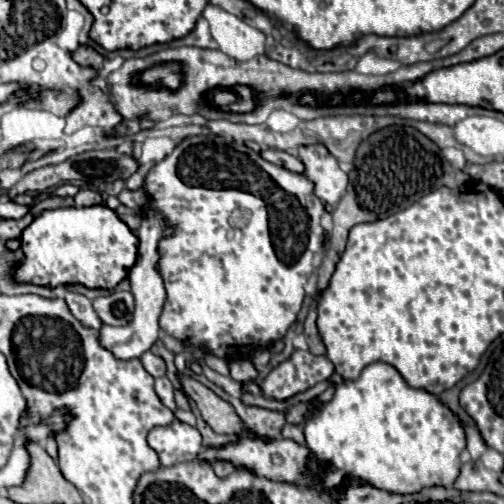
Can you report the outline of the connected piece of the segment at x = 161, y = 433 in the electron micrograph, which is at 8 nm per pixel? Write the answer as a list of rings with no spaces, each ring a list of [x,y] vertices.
[[[174,420],[168,426],[152,428],[148,434],[148,444],[160,456],[160,464],[168,466],[198,456],[202,450],[202,436],[196,428]]]

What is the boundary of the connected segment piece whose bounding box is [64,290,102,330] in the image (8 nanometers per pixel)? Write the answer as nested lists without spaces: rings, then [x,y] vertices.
[[[68,290],[68,292],[64,294],[64,300],[66,300],[70,312],[72,312],[86,328],[96,328],[96,330],[98,330],[98,328],[102,326],[100,318],[96,316],[96,312],[94,312],[94,308],[92,308],[92,302],[90,302],[86,296]]]

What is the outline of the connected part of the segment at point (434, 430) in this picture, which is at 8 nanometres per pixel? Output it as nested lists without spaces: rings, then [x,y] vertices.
[[[370,364],[368,368],[364,368],[364,372],[356,378],[356,380],[346,380],[342,384],[336,386],[334,398],[328,404],[320,404],[318,410],[314,410],[308,420],[304,422],[304,438],[306,438],[306,446],[310,450],[310,470],[316,472],[316,476],[320,478],[322,486],[328,488],[328,492],[334,490],[342,490],[342,482],[344,480],[360,480],[362,484],[374,486],[378,490],[386,490],[392,494],[416,494],[422,488],[430,488],[430,486],[442,486],[442,488],[450,488],[454,484],[454,480],[460,474],[460,454],[466,448],[466,434],[464,428],[460,424],[460,420],[452,414],[452,410],[448,406],[444,406],[436,396],[432,396],[430,392],[424,390],[416,390],[410,388],[408,384],[404,384],[404,378],[388,364]]]

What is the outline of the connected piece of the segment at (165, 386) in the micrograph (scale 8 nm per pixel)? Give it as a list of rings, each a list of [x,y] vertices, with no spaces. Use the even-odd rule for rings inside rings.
[[[162,376],[162,378],[156,378],[154,388],[156,388],[156,394],[158,394],[158,398],[162,400],[162,404],[168,406],[170,410],[176,410],[176,404],[174,404],[174,386],[172,386],[172,382],[170,382],[166,376]]]

